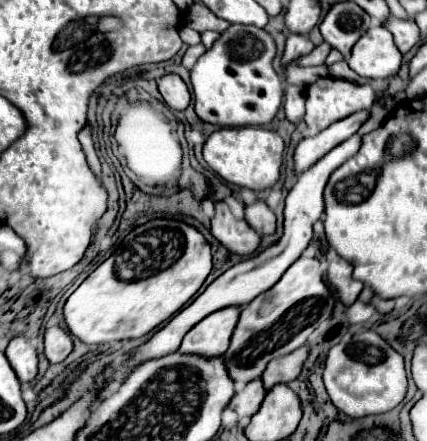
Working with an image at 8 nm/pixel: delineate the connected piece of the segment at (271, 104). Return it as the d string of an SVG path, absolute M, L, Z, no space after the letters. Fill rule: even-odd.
M231 25L191 69L195 113L201 121L219 127L267 125L283 101L283 83L273 69L275 41L265 29Z

